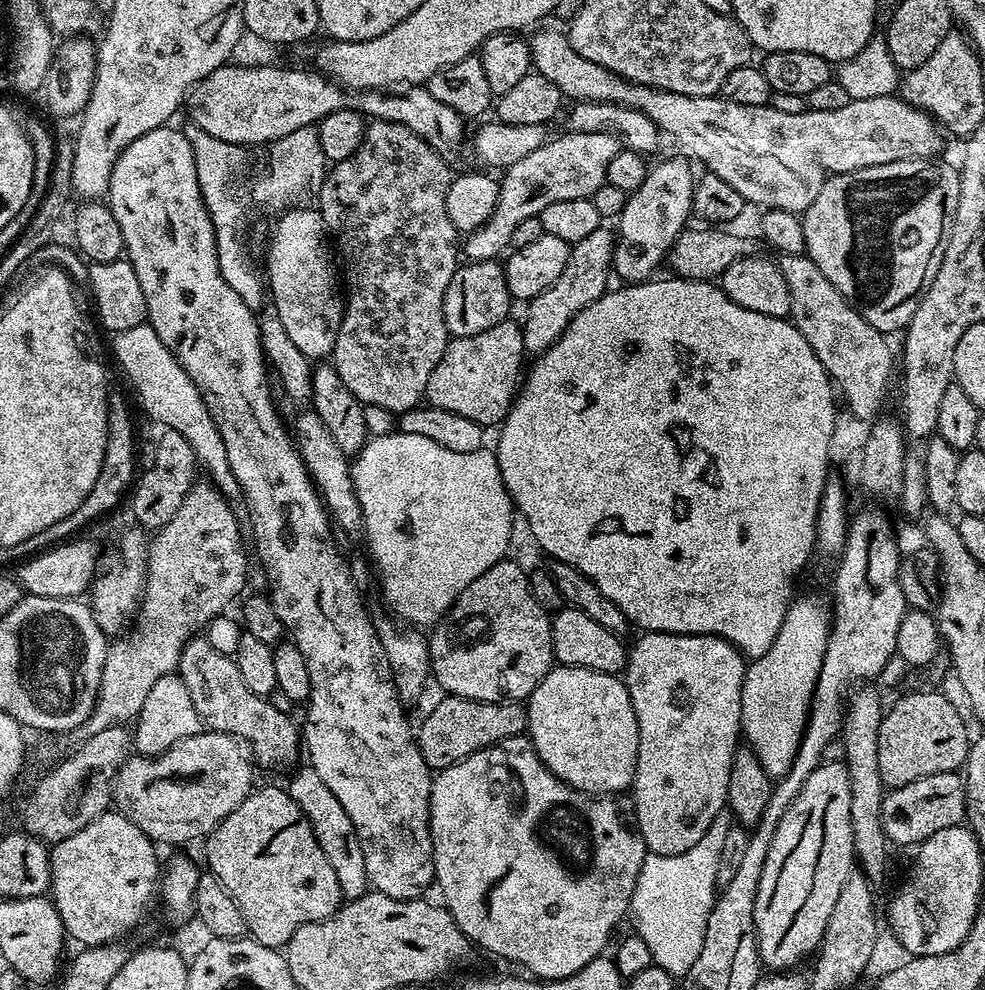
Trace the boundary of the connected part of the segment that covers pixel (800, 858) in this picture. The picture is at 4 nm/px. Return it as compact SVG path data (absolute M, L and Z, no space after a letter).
M839 759L821 762L806 778L802 790L794 802L782 814L778 830L770 842L766 862L762 866L762 878L758 882L758 894L754 898L754 926L760 962L768 970L792 970L804 955L815 953L824 941L824 931L838 893L846 878L854 871L854 834L850 826L850 778L848 768Z

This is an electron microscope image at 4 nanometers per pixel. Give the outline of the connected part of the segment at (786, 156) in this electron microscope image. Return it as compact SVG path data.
M563 31L535 32L530 36L532 67L558 86L561 97L569 96L572 102L600 100L603 104L621 104L646 114L667 139L669 136L681 144L693 161L701 160L707 171L722 178L722 182L730 182L745 202L761 204L764 210L777 208L803 214L810 202L818 198L818 190L822 190L829 176L837 172L853 172L895 160L936 158L944 148L941 125L896 94L869 100L849 99L842 110L782 114L782 110L768 104L742 106L720 94L687 96L651 88L649 84L635 84L582 58Z

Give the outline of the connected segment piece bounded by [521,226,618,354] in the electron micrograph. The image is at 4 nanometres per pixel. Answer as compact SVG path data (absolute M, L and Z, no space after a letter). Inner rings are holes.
M602 226L594 230L594 234L582 238L582 242L571 245L566 258L566 270L562 270L558 282L542 290L538 298L527 301L528 314L521 323L523 344L527 353L539 354L548 349L565 332L566 326L579 312L586 310L590 302L594 302L609 291L608 276L613 275L612 255L616 249L618 236L613 229L611 232L608 228L611 227Z

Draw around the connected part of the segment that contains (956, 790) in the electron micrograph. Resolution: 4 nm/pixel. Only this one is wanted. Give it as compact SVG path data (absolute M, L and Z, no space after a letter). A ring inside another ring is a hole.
M959 771L930 774L926 778L918 778L918 782L891 789L885 795L882 802L882 826L893 845L919 846L923 840L930 838L930 834L938 834L938 830L963 825L967 811L963 775Z

